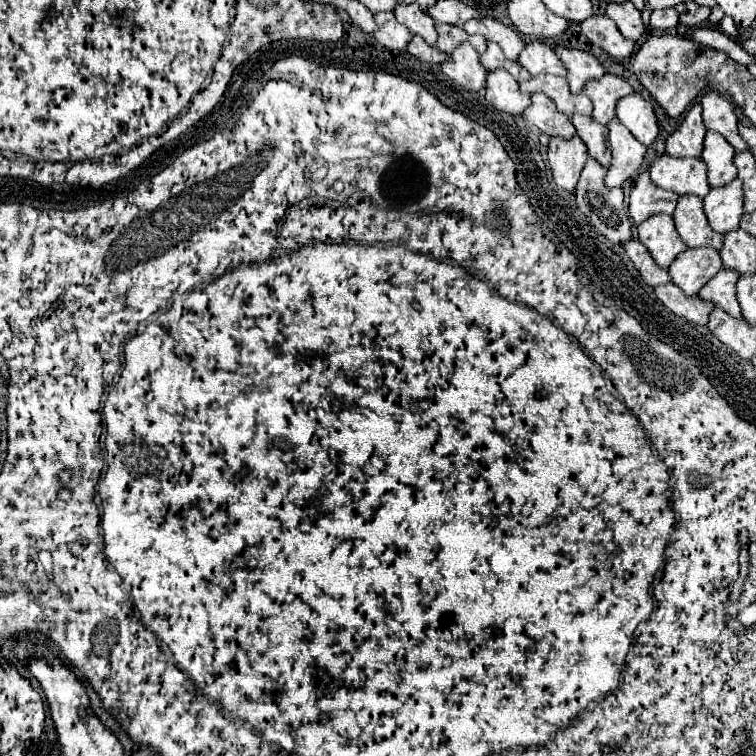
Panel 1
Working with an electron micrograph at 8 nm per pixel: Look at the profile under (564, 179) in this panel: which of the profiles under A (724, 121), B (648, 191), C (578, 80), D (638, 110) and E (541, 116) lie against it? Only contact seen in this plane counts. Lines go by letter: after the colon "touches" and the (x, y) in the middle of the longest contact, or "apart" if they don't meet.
A: apart
B: apart
C: apart
D: apart
E: touches (563, 139)

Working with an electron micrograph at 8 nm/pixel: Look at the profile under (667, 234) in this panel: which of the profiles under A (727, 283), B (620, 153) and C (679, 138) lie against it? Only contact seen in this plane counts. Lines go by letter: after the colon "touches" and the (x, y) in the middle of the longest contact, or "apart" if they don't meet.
A: apart
B: apart
C: apart

